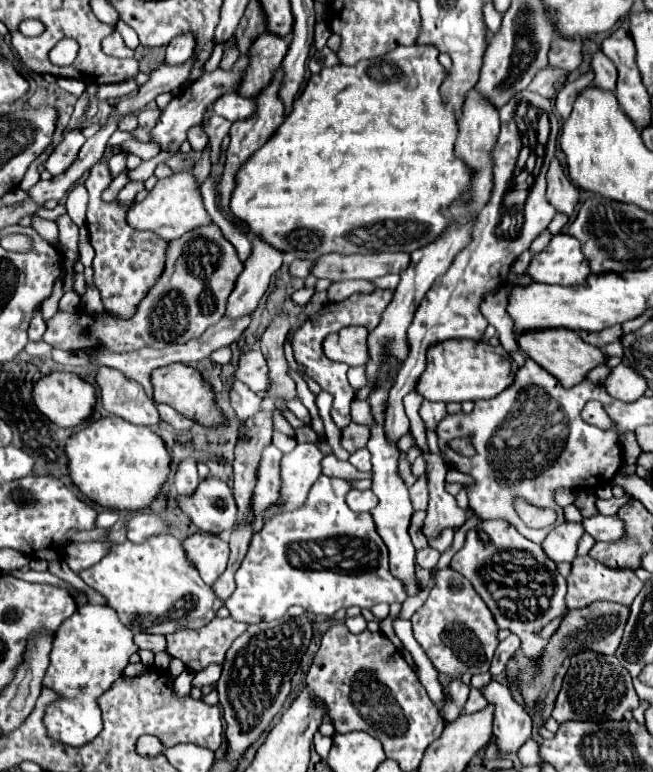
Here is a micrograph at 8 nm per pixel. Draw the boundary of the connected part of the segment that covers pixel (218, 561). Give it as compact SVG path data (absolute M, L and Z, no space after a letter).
M193 534L185 538L183 550L209 586L213 586L213 582L223 574L229 560L229 544L213 534Z

